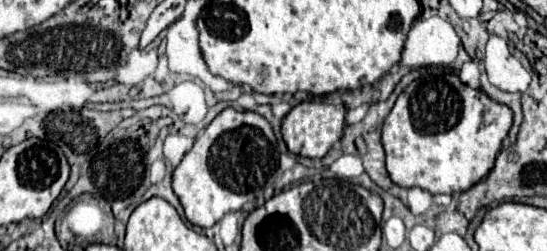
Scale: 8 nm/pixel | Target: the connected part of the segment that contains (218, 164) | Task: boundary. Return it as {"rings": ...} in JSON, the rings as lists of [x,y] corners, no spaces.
{"rings":[[[224,109],[204,131],[172,173],[172,189],[192,225],[212,227],[226,213],[238,211],[246,201],[264,195],[266,183],[278,169],[276,137],[270,123],[254,111]]]}

